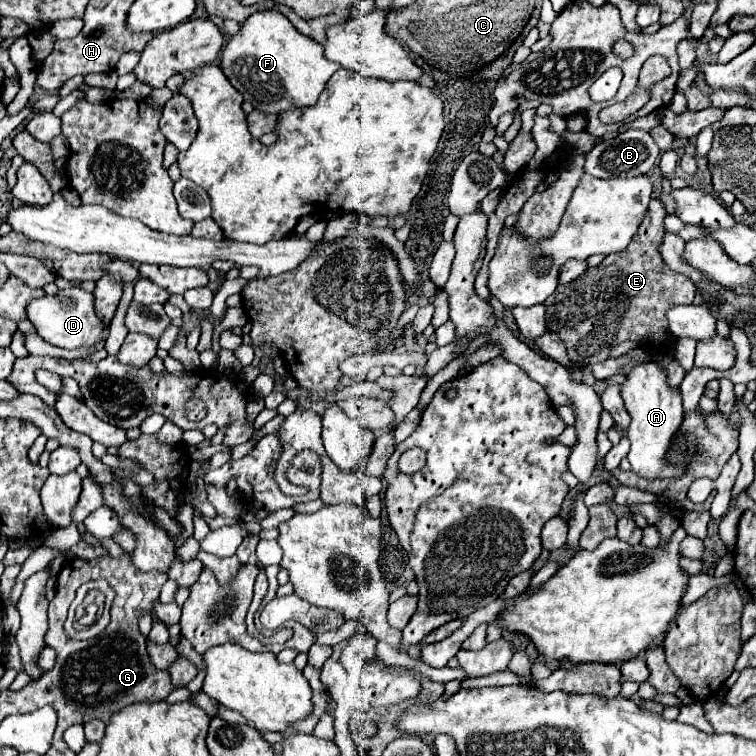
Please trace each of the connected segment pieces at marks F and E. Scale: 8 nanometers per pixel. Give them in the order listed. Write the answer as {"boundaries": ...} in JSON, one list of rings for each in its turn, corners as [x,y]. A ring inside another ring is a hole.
{"boundaries":[[[[267,10],[267,12],[253,14],[251,20],[247,20],[241,26],[241,32],[225,44],[225,48],[221,52],[221,68],[227,76],[227,80],[241,92],[245,102],[253,104],[255,110],[259,110],[263,114],[281,114],[281,112],[289,112],[295,108],[307,108],[307,106],[317,104],[321,92],[325,90],[327,80],[341,66],[327,60],[323,46],[317,44],[315,40],[303,36],[301,32],[297,32],[283,14]]],[[[653,198],[649,202],[647,220],[643,220],[639,232],[623,252],[607,256],[597,268],[587,268],[583,276],[571,284],[561,284],[545,300],[547,328],[559,334],[573,362],[603,362],[609,358],[617,344],[627,340],[643,346],[645,352],[653,358],[661,356],[661,352],[667,354],[669,348],[675,346],[675,336],[669,330],[667,312],[673,306],[693,304],[697,288],[691,284],[691,280],[685,280],[681,274],[663,264],[659,242],[663,242],[667,232],[663,226],[665,216],[665,204],[659,198]],[[613,312],[623,312],[615,320],[615,326]]]]}

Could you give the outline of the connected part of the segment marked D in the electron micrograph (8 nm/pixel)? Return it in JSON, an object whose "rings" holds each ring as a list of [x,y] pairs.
{"rings":[[[65,288],[57,296],[43,296],[39,300],[31,300],[31,304],[27,306],[27,314],[31,324],[37,328],[37,334],[59,348],[91,348],[105,340],[107,326],[95,312],[93,294],[85,292],[83,288]]]}

